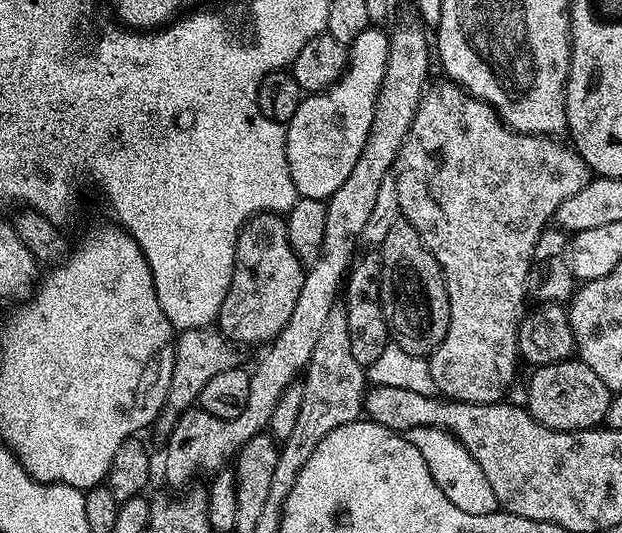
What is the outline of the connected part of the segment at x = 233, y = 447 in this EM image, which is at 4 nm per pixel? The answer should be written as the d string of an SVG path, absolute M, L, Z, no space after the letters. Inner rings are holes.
M413 23L398 24L394 32L389 33L387 69L384 70L383 84L375 99L375 116L368 130L367 141L352 174L328 199L320 254L314 259L313 265L306 268L304 286L300 286L300 298L296 298L296 307L292 310L292 318L288 318L288 326L284 326L281 334L270 341L263 351L267 352L249 373L251 392L243 412L231 420L221 420L207 416L199 406L191 406L180 414L176 426L172 426L169 436L165 437L166 480L172 487L178 488L174 490L185 489L194 482L189 480L196 479L201 472L214 474L219 468L227 467L251 438L263 435L270 427L270 419L284 390L288 390L310 364L312 350L316 350L316 341L320 338L328 314L339 303L350 265L356 259L362 231L374 209L380 182L384 182L384 178L391 175L397 165L398 155L408 138L408 130L416 118L418 103L422 101L423 91L428 84L426 75L430 72L430 60L432 64L432 40L426 37L427 29L421 23Z

